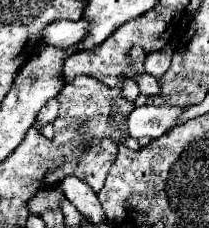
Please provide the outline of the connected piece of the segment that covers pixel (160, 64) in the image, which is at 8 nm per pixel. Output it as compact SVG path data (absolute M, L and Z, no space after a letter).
M166 44L166 48L162 48L158 52L150 52L146 56L146 62L144 62L146 72L150 72L154 78L162 76L168 70L168 66L170 66L172 52L174 52L174 46L170 46L170 44Z

